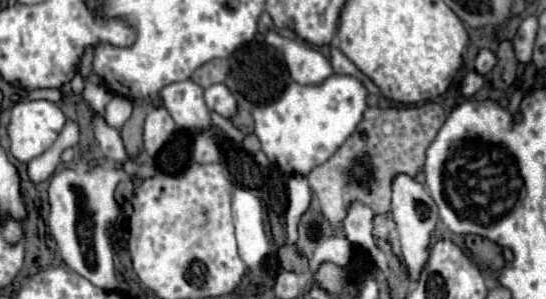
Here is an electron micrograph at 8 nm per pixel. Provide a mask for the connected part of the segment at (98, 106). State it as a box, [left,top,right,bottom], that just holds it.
[82,84,112,112]

